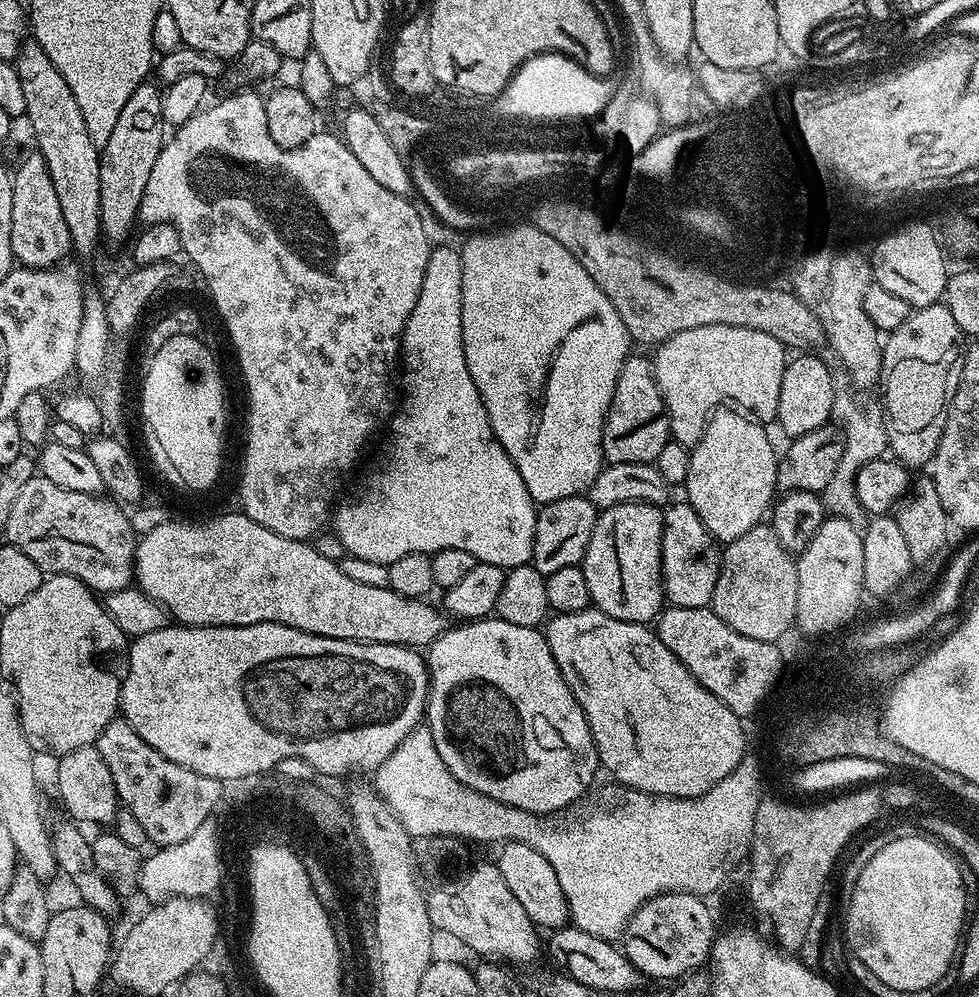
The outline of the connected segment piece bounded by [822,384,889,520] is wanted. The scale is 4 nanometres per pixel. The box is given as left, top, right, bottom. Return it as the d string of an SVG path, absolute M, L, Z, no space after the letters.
M839 385L834 394L834 406L831 407L831 421L842 431L844 441L843 454L840 455L834 475L824 488L822 499L825 509L835 516L856 520L863 515L863 508L857 500L854 490L854 478L866 462L881 459L889 449L888 431L885 428L886 417L883 403L869 391L857 389L853 385Z

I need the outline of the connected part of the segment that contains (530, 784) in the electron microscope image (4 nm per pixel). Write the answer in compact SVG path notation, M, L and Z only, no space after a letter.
M485 618L461 623L460 628L449 627L426 649L428 666L428 707L426 709L426 726L432 735L432 745L438 750L442 762L446 762L446 770L458 778L470 790L482 794L486 798L494 798L503 804L514 806L518 810L537 814L560 814L571 809L576 799L587 790L601 771L600 759L594 746L594 738L590 734L588 719L584 708L578 706L570 686L566 686L566 678L562 678L562 670L558 670L558 662L554 662L554 654L550 654L550 646L546 642L540 628L514 626L499 618Z

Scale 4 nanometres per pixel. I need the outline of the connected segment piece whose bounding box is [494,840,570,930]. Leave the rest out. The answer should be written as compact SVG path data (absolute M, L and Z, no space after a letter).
M520 840L501 843L499 848L500 853L494 857L496 869L502 874L510 894L514 894L514 898L518 898L522 910L526 910L526 914L530 914L537 929L555 930L565 927L570 920L568 903L566 894L562 892L562 885L558 882L558 874L554 874L554 866L550 866L550 862L546 862L546 858L542 858L542 854L538 854L538 850L526 846Z

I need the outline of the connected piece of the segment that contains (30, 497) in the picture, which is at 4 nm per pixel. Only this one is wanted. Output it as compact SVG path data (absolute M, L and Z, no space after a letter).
M35 474L26 482L11 507L10 516L2 526L7 543L13 544L22 554L34 558L45 574L73 576L97 594L117 592L133 583L136 571L136 542L138 532L132 529L128 516L115 499L103 500L103 495L82 494L78 490L62 490L50 478Z

